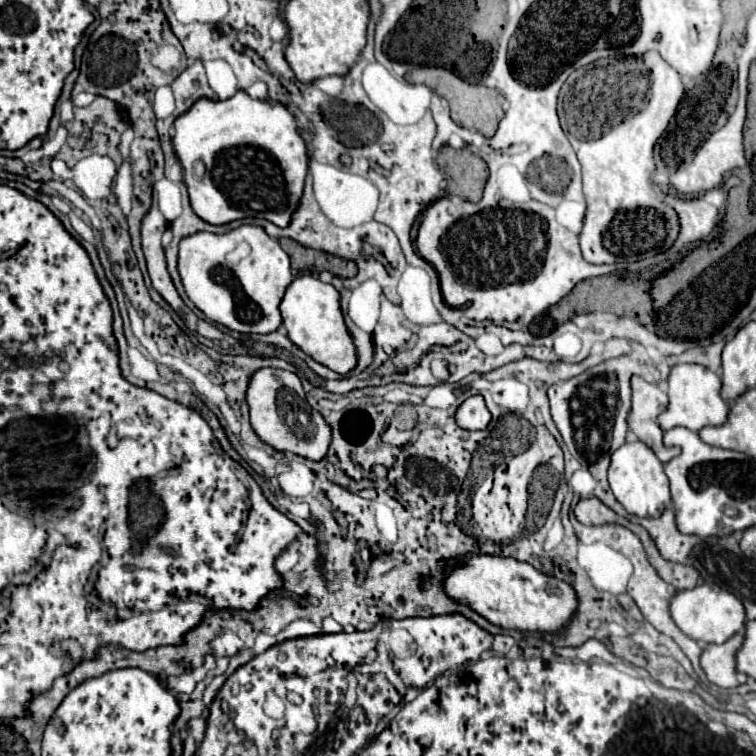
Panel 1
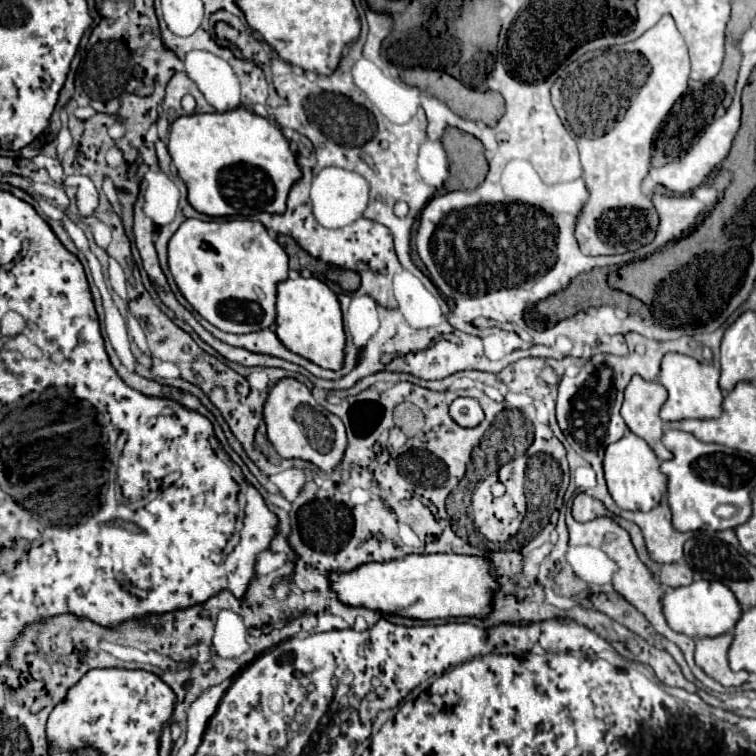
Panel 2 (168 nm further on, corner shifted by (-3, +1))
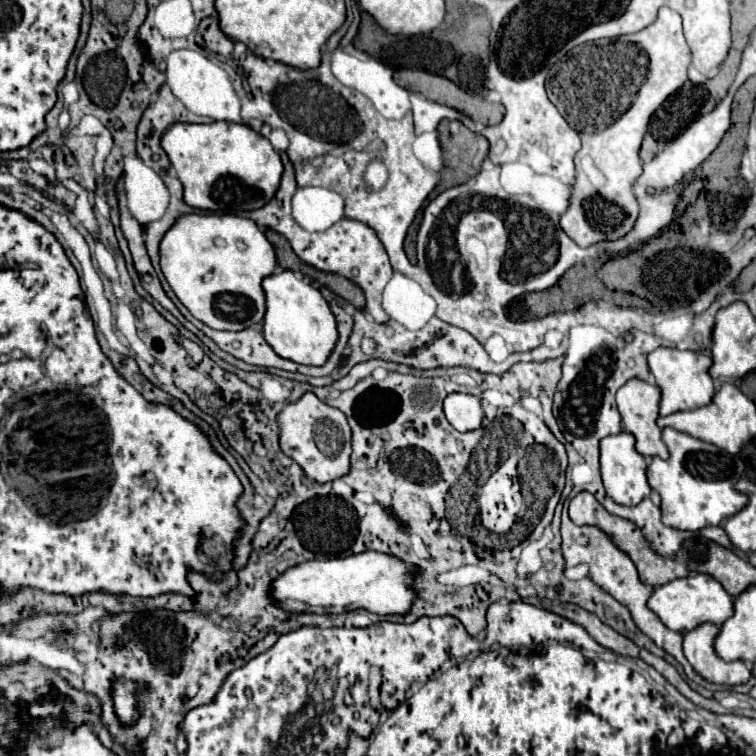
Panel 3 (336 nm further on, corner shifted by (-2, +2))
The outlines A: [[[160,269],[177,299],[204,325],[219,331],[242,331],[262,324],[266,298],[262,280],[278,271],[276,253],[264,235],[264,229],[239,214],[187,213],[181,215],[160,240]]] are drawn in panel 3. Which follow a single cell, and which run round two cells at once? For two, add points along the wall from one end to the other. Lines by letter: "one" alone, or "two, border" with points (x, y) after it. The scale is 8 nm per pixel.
A: one

